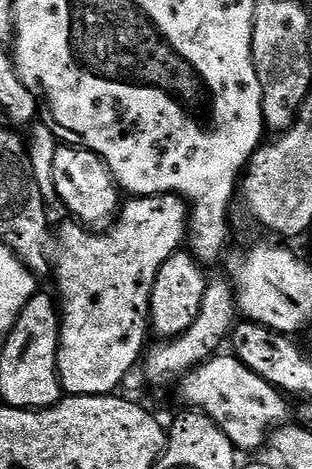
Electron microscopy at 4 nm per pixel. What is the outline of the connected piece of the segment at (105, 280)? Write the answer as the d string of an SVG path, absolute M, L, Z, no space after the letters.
M138 196L129 201L107 230L93 230L80 222L61 223L58 228L58 272L60 268L65 295L62 379L65 389L74 396L115 393L128 371L141 363L149 343L156 279L164 263L181 251L180 243L190 232L190 208L181 197Z

